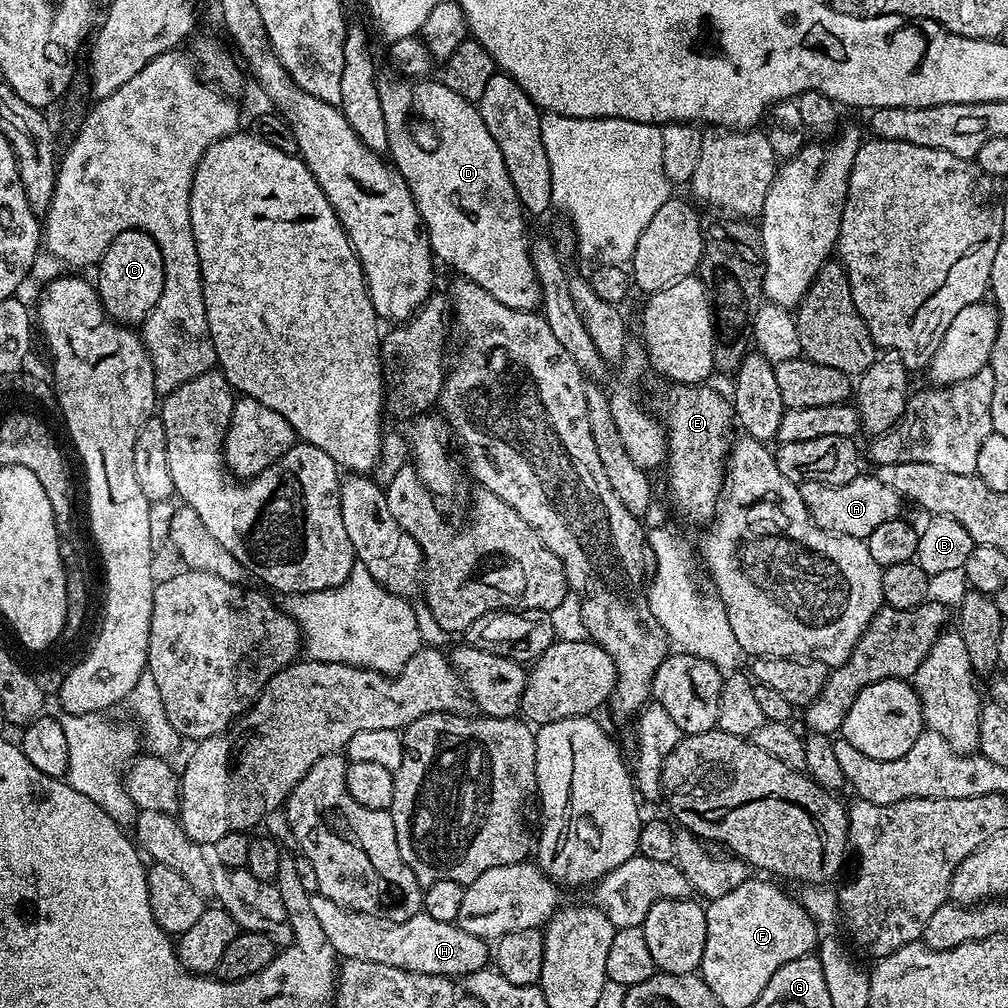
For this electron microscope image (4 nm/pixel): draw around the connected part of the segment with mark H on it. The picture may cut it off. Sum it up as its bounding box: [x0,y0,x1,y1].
[307,894,489,978]

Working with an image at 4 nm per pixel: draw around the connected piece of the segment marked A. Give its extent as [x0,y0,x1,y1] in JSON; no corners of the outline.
[799,474,901,540]

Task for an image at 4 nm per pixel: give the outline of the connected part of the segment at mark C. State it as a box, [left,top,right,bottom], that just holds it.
[94,228,162,325]

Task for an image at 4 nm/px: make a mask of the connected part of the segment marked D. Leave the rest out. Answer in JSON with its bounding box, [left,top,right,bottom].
[377,75,540,312]

